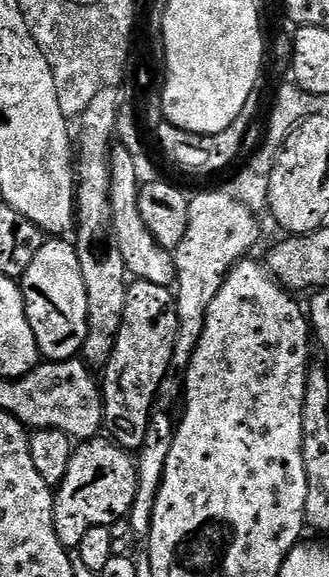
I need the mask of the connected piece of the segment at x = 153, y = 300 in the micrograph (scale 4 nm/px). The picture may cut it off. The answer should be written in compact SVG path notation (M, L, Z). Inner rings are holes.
M131 281L123 324L116 336L111 360L104 369L106 382L104 378L101 383L105 429L113 441L128 451L137 452L146 443L158 389L170 368L177 331L178 303L175 291L169 286Z

